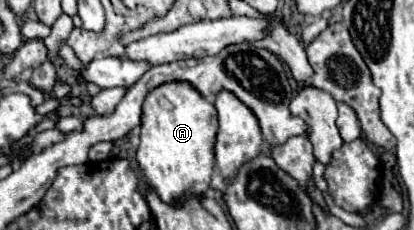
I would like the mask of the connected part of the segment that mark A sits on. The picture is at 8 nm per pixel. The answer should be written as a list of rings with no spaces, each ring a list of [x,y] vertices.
[[[170,81],[148,93],[142,107],[136,159],[162,201],[178,203],[182,197],[204,195],[210,189],[216,131],[216,107],[208,103],[192,83]]]

